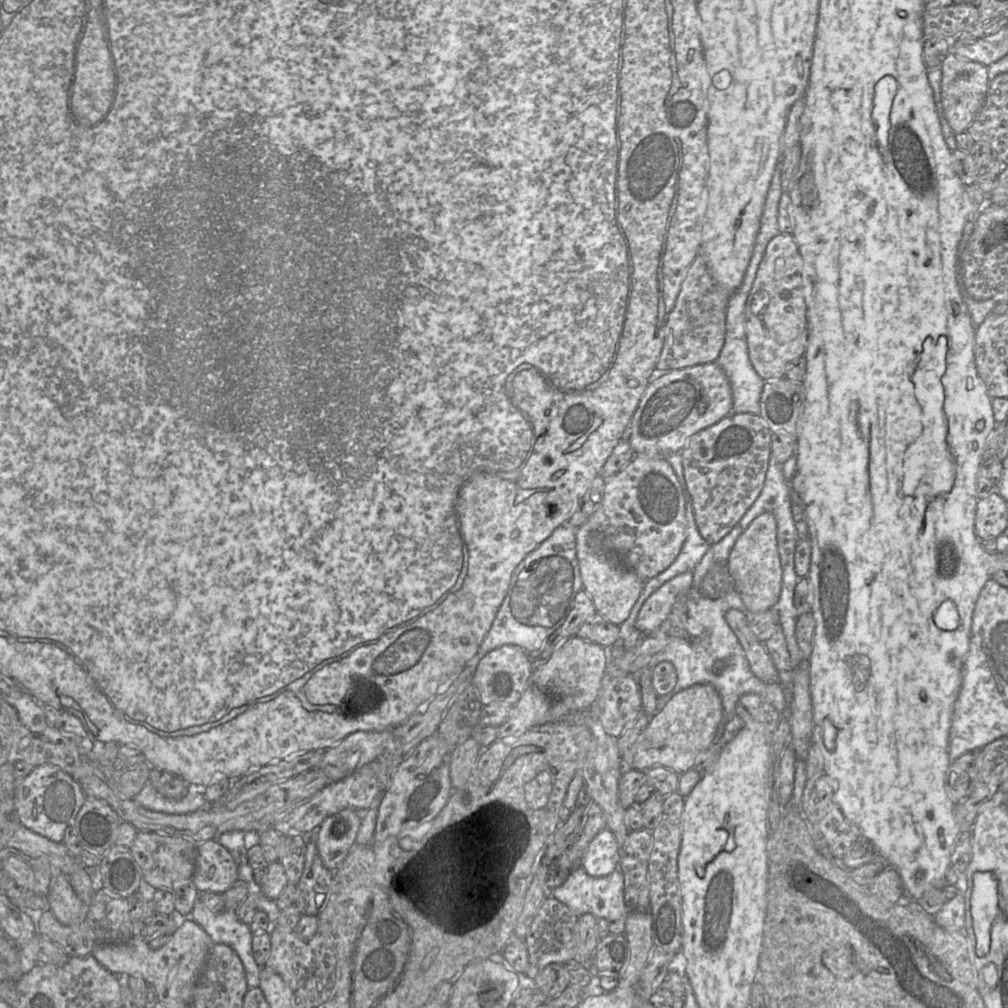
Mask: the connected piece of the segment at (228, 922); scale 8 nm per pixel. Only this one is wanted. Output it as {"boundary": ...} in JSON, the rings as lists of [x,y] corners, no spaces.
{"boundary":[[[200,897],[194,904],[190,918],[209,934],[214,944],[229,945],[242,961],[248,988],[259,987],[260,971],[263,967],[256,963],[253,956],[253,933],[250,926],[239,920],[233,910],[224,910],[219,914],[212,913]]]}

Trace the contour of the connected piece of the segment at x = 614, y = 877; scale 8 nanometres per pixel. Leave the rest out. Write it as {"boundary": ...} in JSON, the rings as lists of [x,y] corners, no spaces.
{"boundary":[[[577,867],[570,872],[561,886],[552,891],[551,896],[565,904],[578,917],[589,913],[597,919],[625,919],[626,923],[629,913],[624,902],[624,877],[621,871],[614,870],[604,877],[592,877],[582,867]]]}

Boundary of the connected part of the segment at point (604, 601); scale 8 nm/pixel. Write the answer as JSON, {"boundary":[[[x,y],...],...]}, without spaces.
{"boundary":[[[587,523],[576,529],[576,552],[583,590],[591,597],[596,614],[619,626],[629,616],[645,581],[627,568],[619,556],[604,545],[604,540],[591,535]]]}

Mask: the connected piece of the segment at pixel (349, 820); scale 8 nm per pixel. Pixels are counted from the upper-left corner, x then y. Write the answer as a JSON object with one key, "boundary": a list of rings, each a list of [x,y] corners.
{"boundary":[[[344,809],[323,820],[315,832],[315,842],[324,866],[334,872],[356,842],[363,812]]]}

